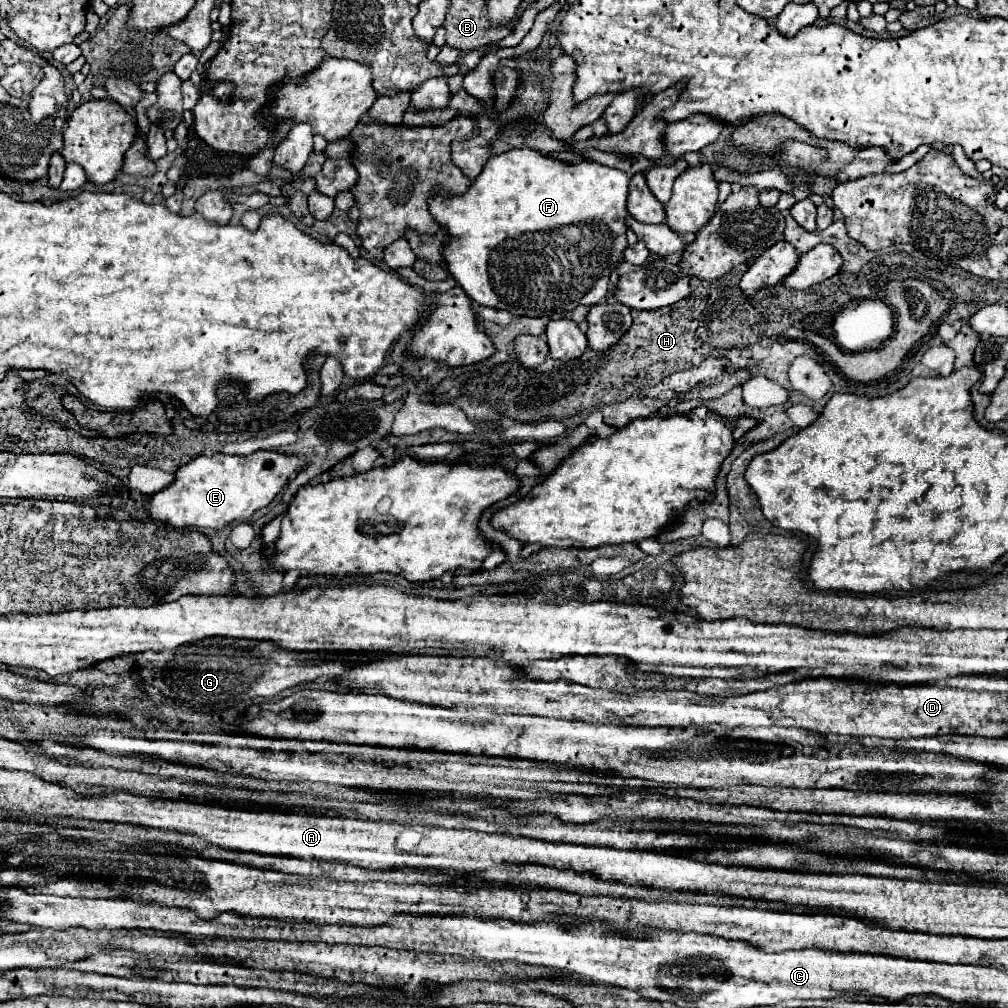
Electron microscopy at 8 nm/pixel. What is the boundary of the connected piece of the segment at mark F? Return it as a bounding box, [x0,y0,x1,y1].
[430,147,630,317]

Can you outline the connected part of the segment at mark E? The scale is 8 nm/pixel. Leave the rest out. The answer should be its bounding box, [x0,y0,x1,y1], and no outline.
[146,451,302,529]

